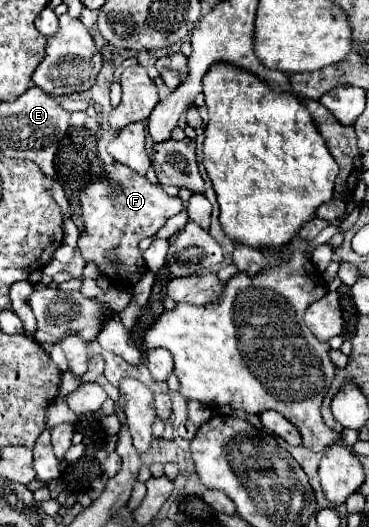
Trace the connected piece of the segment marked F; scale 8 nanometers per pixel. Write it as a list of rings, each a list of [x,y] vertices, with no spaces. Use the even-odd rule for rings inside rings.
[[[114,163],[106,177],[90,183],[80,193],[80,207],[84,231],[78,237],[78,247],[82,251],[82,257],[84,261],[94,263],[100,273],[110,277],[110,281],[118,287],[136,285],[148,271],[138,243],[144,237],[154,237],[168,217],[184,209],[180,197],[164,193],[160,185],[152,185],[146,177],[120,163]],[[108,251],[114,251],[116,259],[108,259]]]

